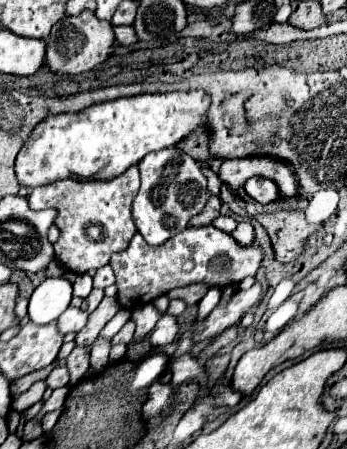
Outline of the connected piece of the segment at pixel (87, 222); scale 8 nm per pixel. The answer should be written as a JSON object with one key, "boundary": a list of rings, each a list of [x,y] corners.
{"boundary":[[[132,165],[126,169],[126,173],[118,175],[112,181],[78,181],[78,179],[60,179],[50,185],[42,185],[32,189],[28,195],[30,209],[46,209],[54,207],[58,211],[54,225],[60,229],[60,239],[54,243],[54,253],[56,261],[64,265],[64,269],[72,273],[86,273],[90,269],[100,269],[110,263],[112,253],[120,253],[130,245],[130,239],[136,235],[136,225],[132,221],[132,199],[136,197],[140,189],[140,175],[138,175],[138,165]]]}

